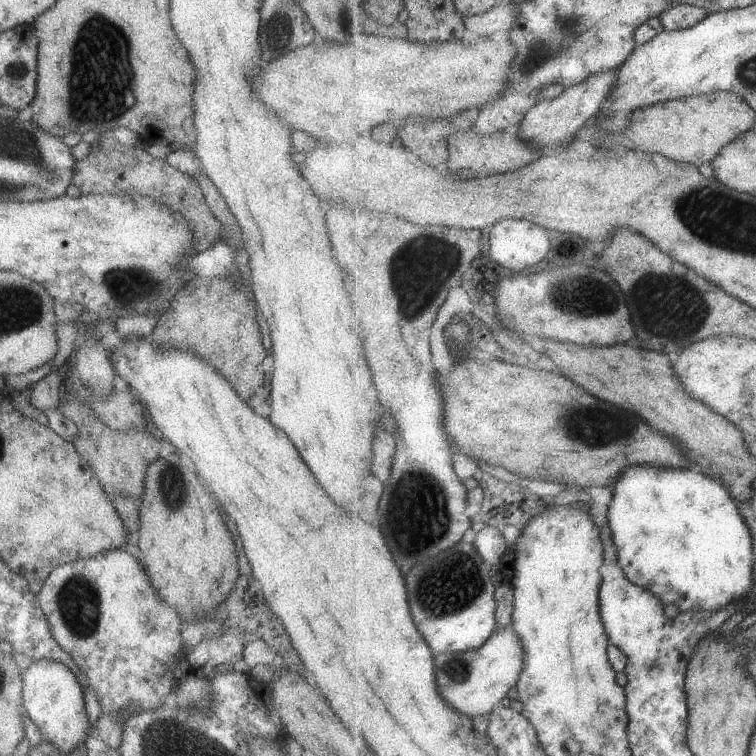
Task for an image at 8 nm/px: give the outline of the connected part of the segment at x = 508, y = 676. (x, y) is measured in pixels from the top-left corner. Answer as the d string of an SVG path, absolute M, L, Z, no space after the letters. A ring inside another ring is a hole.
M512 625L496 630L491 638L477 650L460 653L443 653L435 657L437 684L445 702L467 716L482 714L488 716L507 696L507 692L517 687L519 672L523 668L523 644Z

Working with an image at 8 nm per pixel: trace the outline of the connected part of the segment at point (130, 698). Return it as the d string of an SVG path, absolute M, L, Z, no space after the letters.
M123 547L113 548L113 550L105 550L105 552L99 552L95 556L89 556L83 560L76 560L75 562L67 563L65 566L56 566L47 575L47 578L43 581L43 584L35 589L37 602L44 612L51 636L55 639L55 642L63 648L63 652L69 652L71 660L77 664L77 668L81 670L81 674L87 678L87 684L93 688L95 692L95 698L97 704L101 706L100 714L119 714L121 710L125 708L139 708L139 711L155 710L161 706L170 702L172 687L175 685L175 679L177 670L177 662L182 655L183 645L181 644L181 630L183 623L179 620L180 616L177 614L175 608L171 608L168 604L165 604L157 592L153 590L149 578L145 576L143 572L145 568L141 565L131 554L126 552Z

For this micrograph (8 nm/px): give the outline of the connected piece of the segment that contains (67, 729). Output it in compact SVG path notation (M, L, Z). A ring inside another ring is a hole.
M35 659L21 673L22 708L42 735L42 740L55 746L59 754L83 749L94 727L85 714L83 690L66 666L52 660Z

